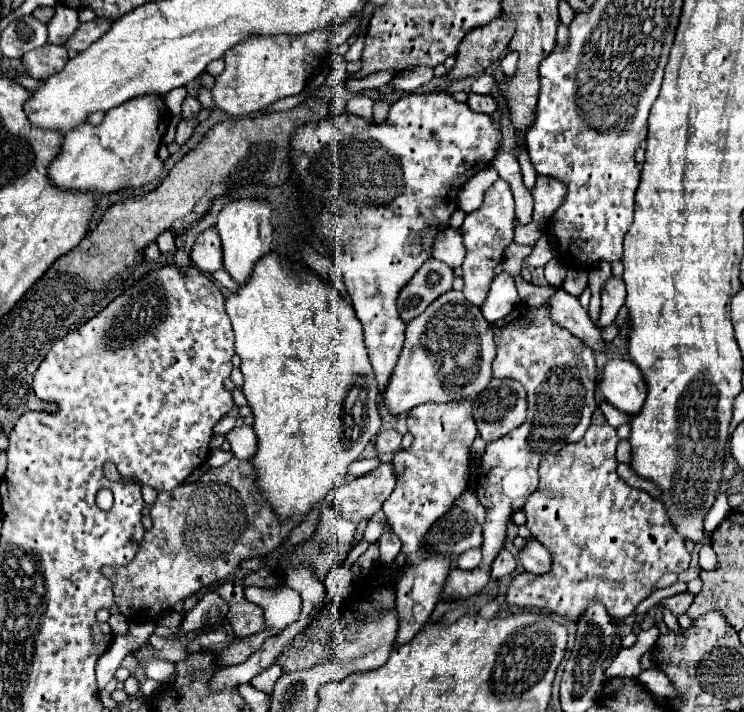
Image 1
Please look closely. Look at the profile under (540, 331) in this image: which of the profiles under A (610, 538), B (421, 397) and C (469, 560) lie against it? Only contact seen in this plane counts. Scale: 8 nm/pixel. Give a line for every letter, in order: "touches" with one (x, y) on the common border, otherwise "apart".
A: touches (547, 455)
B: touches (495, 350)
C: touches (475, 567)

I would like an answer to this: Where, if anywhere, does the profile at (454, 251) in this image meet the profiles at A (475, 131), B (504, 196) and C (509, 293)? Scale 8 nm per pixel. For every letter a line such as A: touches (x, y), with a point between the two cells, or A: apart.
A: touches (433, 239)
B: touches (464, 247)
C: apart

